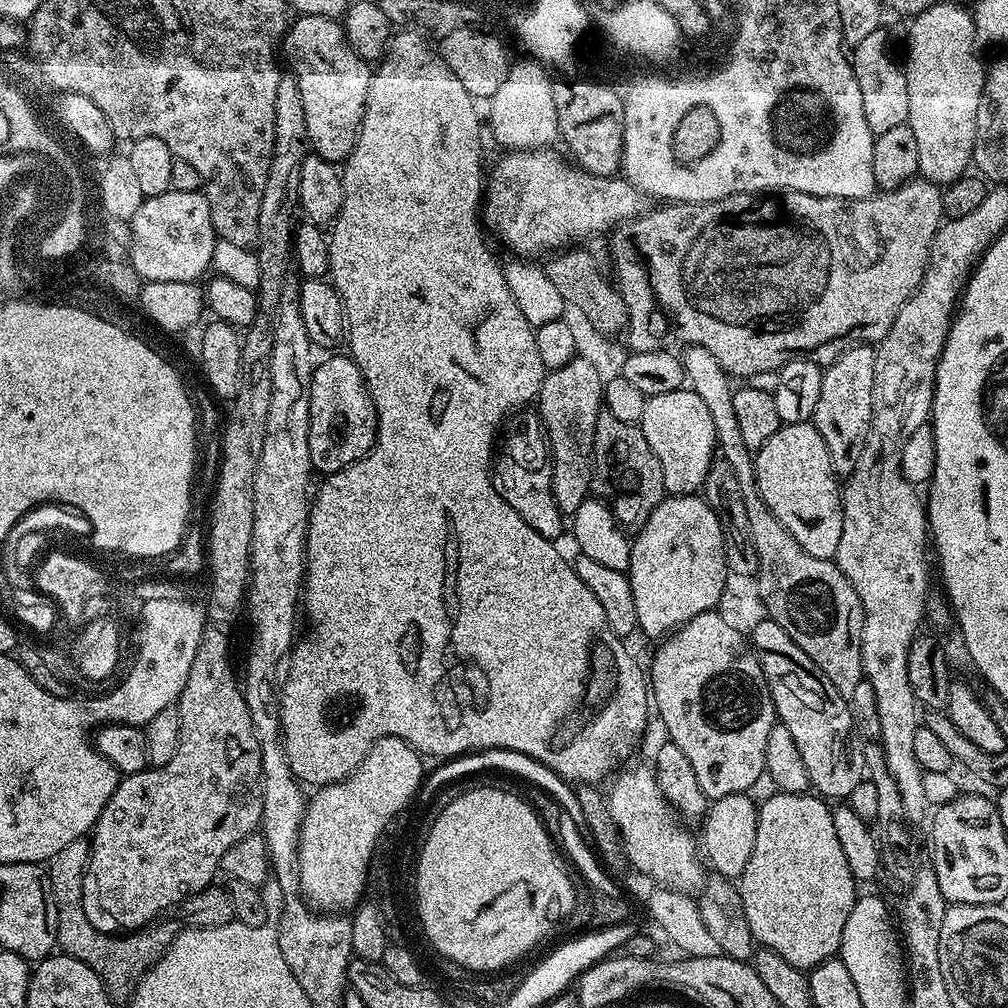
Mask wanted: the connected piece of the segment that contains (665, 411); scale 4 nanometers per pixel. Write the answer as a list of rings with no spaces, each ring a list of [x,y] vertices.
[[[684,386],[673,392],[647,397],[638,427],[662,466],[665,493],[670,496],[690,496],[699,493],[703,489],[706,474],[718,452],[714,421],[702,398]]]

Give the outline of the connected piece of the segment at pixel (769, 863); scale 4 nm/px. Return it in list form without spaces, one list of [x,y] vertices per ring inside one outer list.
[[[776,792],[772,794],[765,804],[759,805],[756,814],[756,837],[754,838],[754,850],[750,854],[750,862],[746,862],[744,872],[738,877],[738,891],[740,901],[746,910],[746,922],[750,922],[753,941],[761,948],[774,950],[774,954],[782,954],[790,966],[801,970],[811,970],[822,962],[833,959],[840,951],[842,942],[842,930],[846,927],[846,918],[850,918],[850,910],[855,906],[858,899],[858,882],[850,874],[850,866],[846,866],[846,854],[842,854],[842,845],[838,843],[838,834],[834,834],[834,818],[832,808],[824,805],[825,801],[816,794],[790,794],[789,792]]]

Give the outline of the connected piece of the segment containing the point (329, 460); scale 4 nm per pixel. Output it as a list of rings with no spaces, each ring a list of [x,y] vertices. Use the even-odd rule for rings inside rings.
[[[332,354],[329,360],[324,360],[312,369],[312,385],[310,386],[310,458],[312,467],[318,473],[331,474],[361,460],[372,445],[376,443],[376,421],[378,413],[372,405],[372,395],[368,393],[368,383],[358,370],[355,360],[347,355]]]

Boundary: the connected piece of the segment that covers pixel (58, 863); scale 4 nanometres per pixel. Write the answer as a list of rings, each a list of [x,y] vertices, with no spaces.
[[[81,838],[70,842],[70,846],[62,846],[62,850],[58,850],[58,854],[54,854],[54,858],[47,861],[48,881],[58,910],[56,942],[63,955],[73,956],[78,962],[90,966],[94,974],[98,974],[102,986],[108,991],[108,997],[113,1002],[126,1002],[134,994],[140,979],[153,964],[159,962],[162,954],[174,942],[178,925],[172,920],[161,919],[155,926],[127,934],[113,934],[111,931],[108,933],[95,928],[84,909],[84,880],[86,884],[86,877],[90,872],[89,855],[89,841]]]

